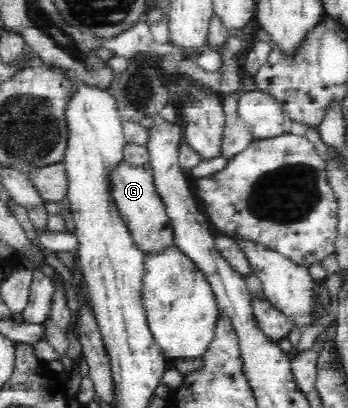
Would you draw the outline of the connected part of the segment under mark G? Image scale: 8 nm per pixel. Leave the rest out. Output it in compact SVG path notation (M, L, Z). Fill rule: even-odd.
M121 160L116 166L110 169L110 174L106 177L110 196L113 203L131 232L135 243L143 252L159 253L169 246L174 245L174 237L171 224L154 184L154 177L151 172L145 170L143 166L129 164Z

